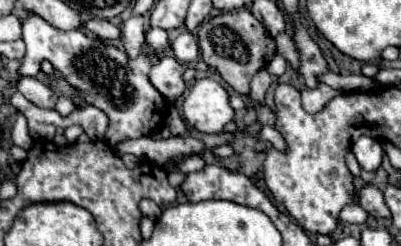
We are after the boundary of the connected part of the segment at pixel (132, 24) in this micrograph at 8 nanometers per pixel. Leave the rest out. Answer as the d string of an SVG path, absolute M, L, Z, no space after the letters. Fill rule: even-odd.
M131 16L125 24L123 24L123 34L121 40L125 42L125 52L129 52L129 56L137 56L141 52L141 44L145 42L145 28L143 28L143 16Z

